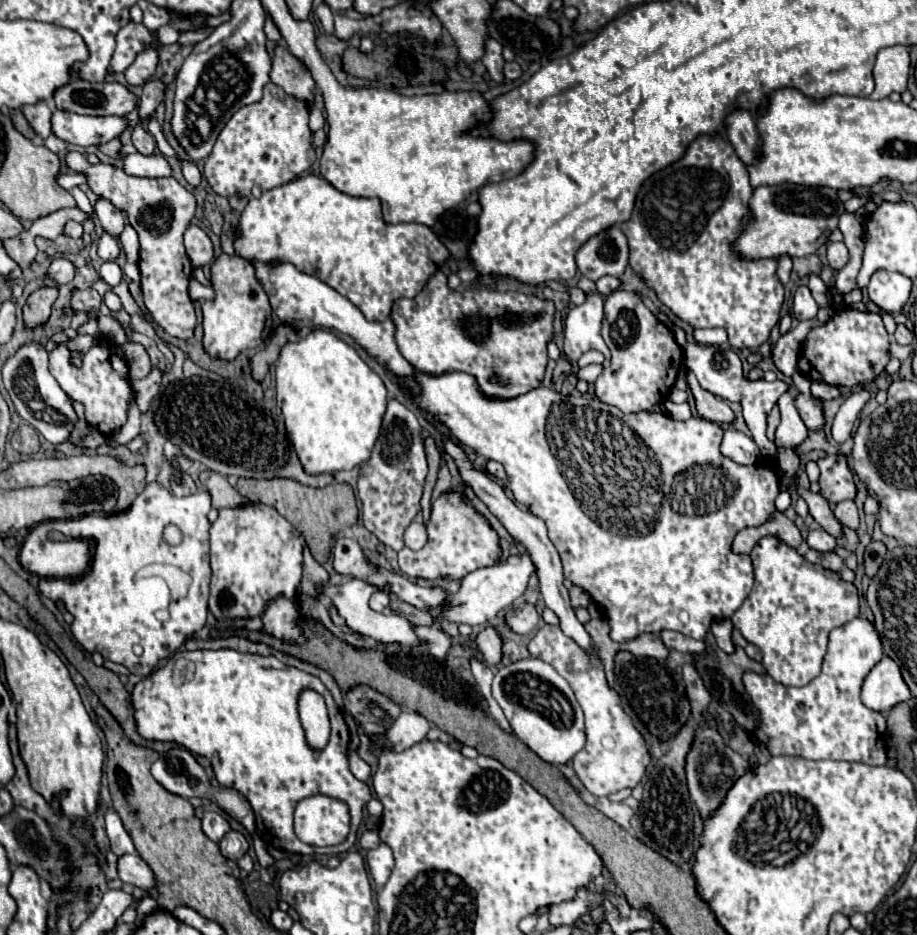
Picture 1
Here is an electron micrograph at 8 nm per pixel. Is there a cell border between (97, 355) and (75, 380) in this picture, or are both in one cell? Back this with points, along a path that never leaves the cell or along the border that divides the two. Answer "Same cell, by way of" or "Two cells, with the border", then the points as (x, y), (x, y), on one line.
Same cell, by way of (92, 356), (81, 378), (74, 373), (72, 380)

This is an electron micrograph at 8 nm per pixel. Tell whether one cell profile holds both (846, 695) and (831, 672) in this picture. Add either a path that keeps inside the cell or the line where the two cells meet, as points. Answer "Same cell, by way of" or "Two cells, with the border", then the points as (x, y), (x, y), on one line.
Same cell, by way of (851, 695), (844, 666)

